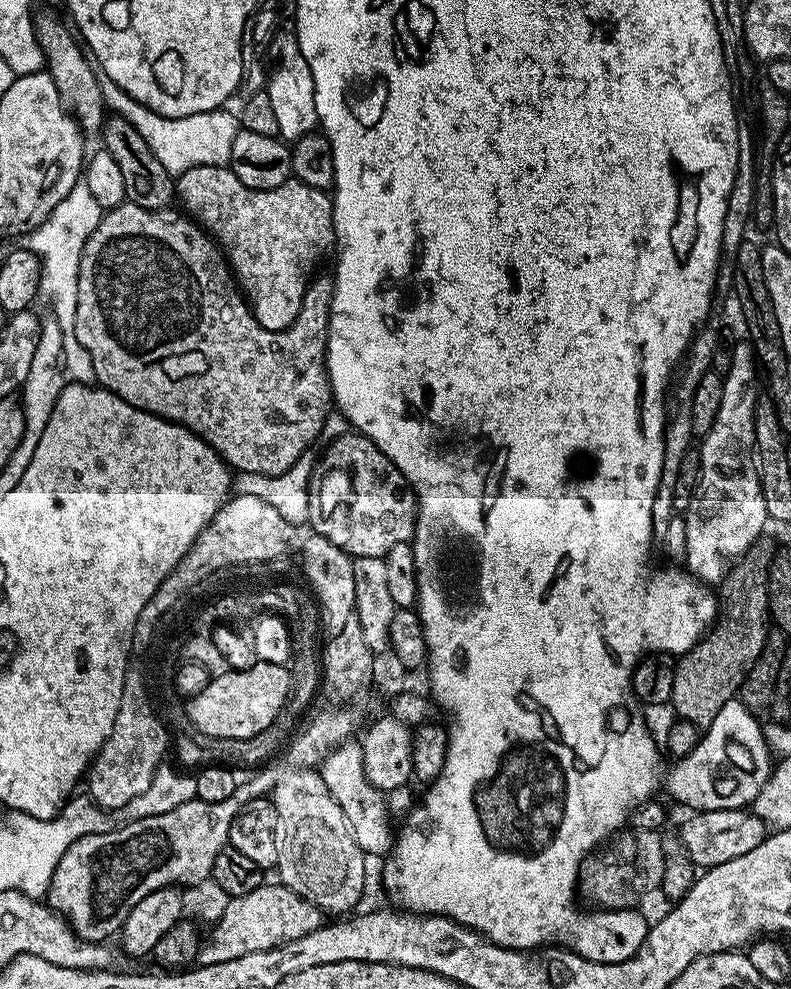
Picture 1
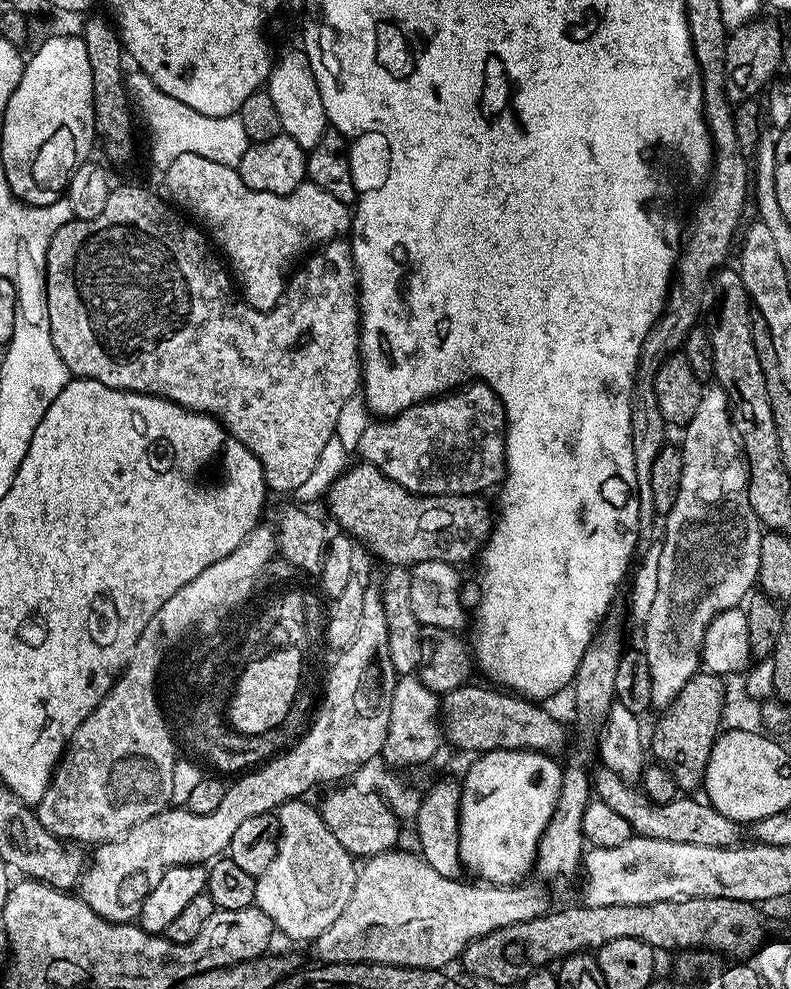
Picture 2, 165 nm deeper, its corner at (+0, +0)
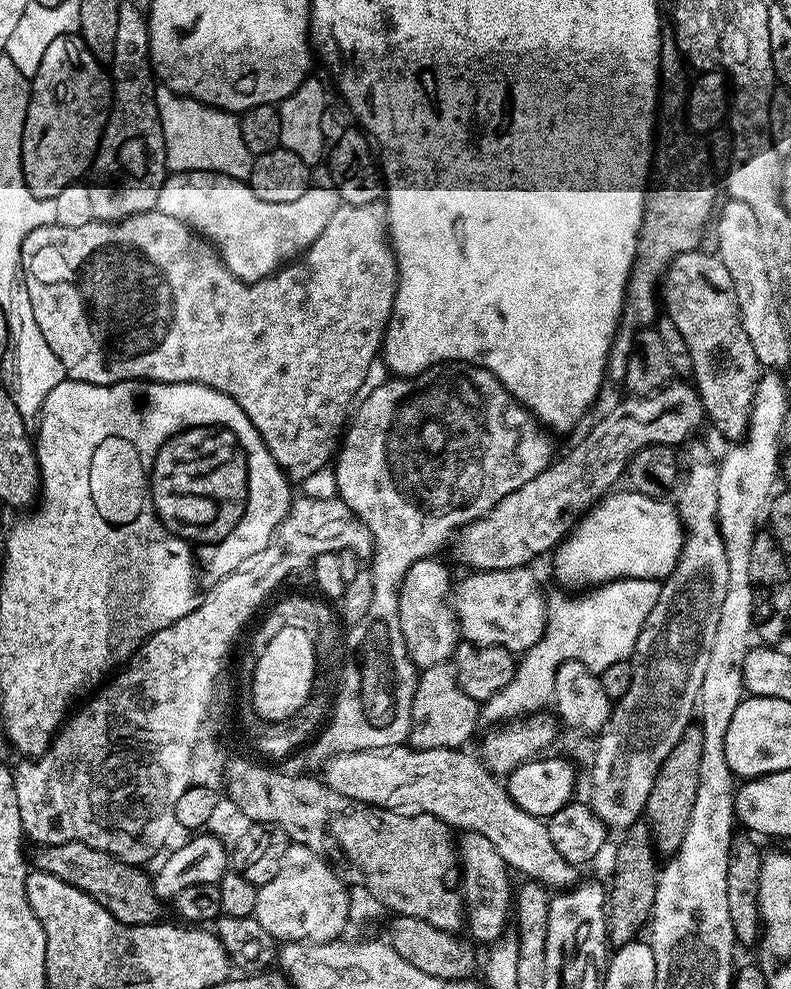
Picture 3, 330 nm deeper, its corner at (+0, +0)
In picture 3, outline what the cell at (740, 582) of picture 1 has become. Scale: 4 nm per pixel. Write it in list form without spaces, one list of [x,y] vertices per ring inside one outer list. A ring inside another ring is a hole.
[[[689,726],[682,734],[678,746],[674,746],[666,762],[662,762],[662,770],[644,807],[644,816],[652,830],[652,843],[657,853],[676,852],[678,846],[682,846],[682,838],[686,838],[686,826],[690,826],[690,814],[698,794],[698,762],[702,762],[702,730],[698,726]]]

